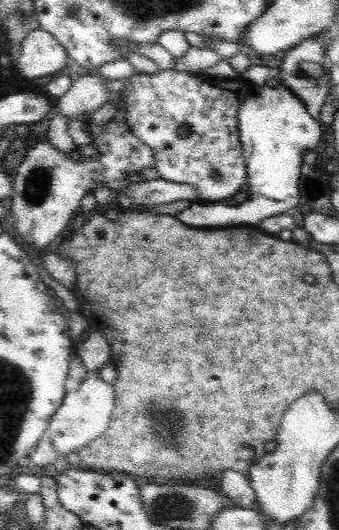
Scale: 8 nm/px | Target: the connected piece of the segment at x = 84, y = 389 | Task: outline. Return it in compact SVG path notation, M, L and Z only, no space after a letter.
M88 371L86 378L74 391L65 393L63 402L50 418L45 432L57 454L77 452L107 430L116 405L114 392L114 384L105 382L97 373Z

